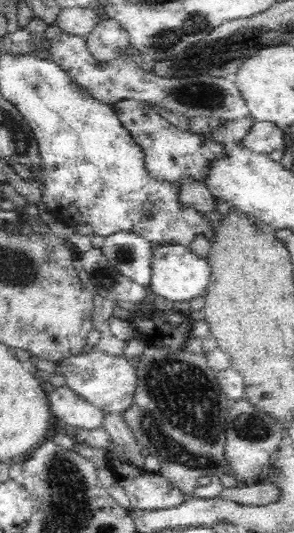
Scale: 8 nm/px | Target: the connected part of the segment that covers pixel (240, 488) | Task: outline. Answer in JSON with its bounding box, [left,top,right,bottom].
[219,480,278,505]

